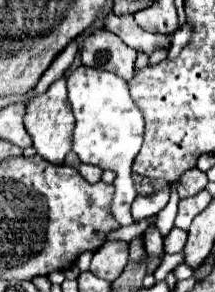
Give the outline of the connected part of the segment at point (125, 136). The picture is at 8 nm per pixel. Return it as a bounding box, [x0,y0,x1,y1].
[68,65,144,227]

